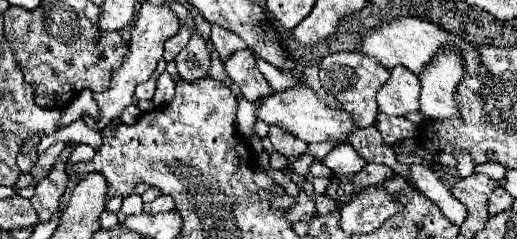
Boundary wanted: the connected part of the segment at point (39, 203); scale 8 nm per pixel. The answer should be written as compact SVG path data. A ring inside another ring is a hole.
M65 149L65 153L61 153L61 157L55 161L49 175L45 179L41 179L41 183L35 187L35 195L33 195L31 203L39 215L39 221L47 221L47 217L51 217L57 211L59 197L63 195L67 179L69 179L65 173L65 161L67 161L69 153L71 153L71 149Z

